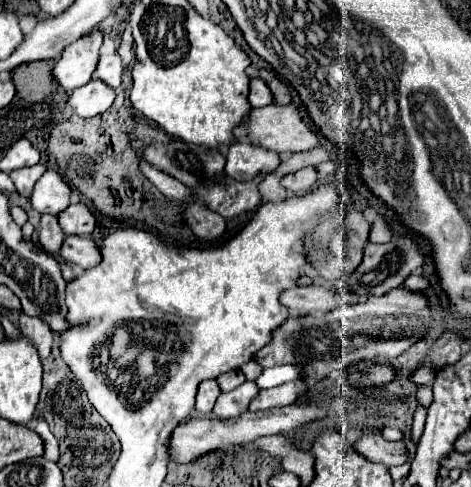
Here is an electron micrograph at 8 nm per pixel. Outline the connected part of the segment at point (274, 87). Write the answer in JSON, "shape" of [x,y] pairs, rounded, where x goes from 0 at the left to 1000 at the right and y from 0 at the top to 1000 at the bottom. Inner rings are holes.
{"shape":[[[561,140],[561,144],[552,144],[548,156],[569,172],[573,189],[582,197],[582,214],[594,214],[594,218],[616,214],[616,185],[611,185],[611,177],[582,148],[573,148],[573,144]]]}

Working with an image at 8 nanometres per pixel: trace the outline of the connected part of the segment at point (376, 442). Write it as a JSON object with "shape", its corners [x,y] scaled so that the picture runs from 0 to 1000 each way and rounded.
{"shape":[[[773,883],[769,895],[747,912],[747,920],[777,945],[820,953],[824,961],[866,949],[866,928],[862,928],[858,908],[828,908],[811,899],[811,891],[798,883],[790,887]]]}

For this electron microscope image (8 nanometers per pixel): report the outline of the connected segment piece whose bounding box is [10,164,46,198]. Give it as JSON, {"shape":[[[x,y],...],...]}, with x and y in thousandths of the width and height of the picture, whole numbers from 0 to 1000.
{"shape":[[[72,337],[72,341],[59,341],[59,345],[38,345],[38,349],[25,349],[21,353],[21,366],[38,390],[42,402],[64,402],[68,398],[68,386],[76,378],[76,370],[98,353],[98,341],[93,337]]]}

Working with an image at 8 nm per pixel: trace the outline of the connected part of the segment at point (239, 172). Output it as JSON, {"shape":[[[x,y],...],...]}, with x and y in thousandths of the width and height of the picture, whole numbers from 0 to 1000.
{"shape":[[[497,292],[480,316],[476,353],[497,370],[535,370],[548,353],[577,353],[594,337],[594,320],[561,312],[561,304],[535,304],[527,292]]]}

